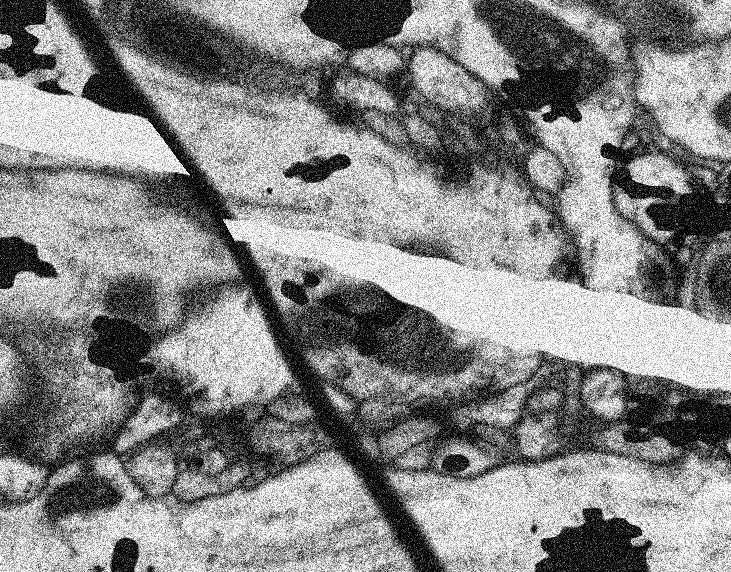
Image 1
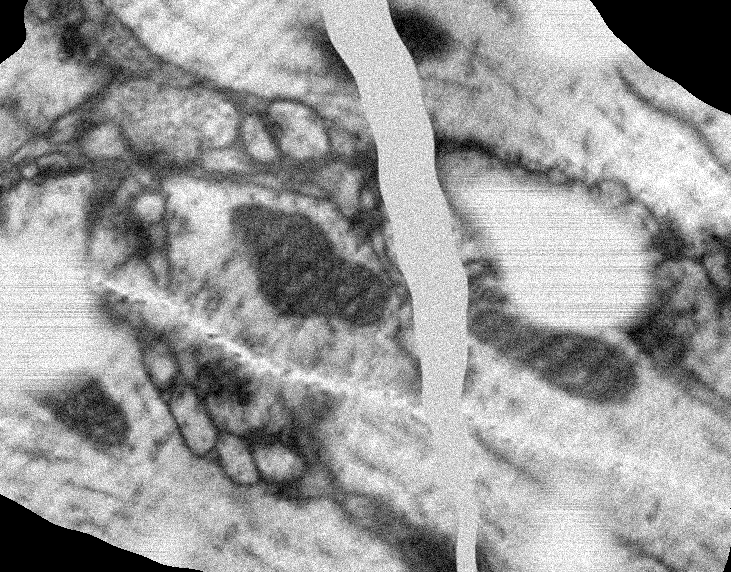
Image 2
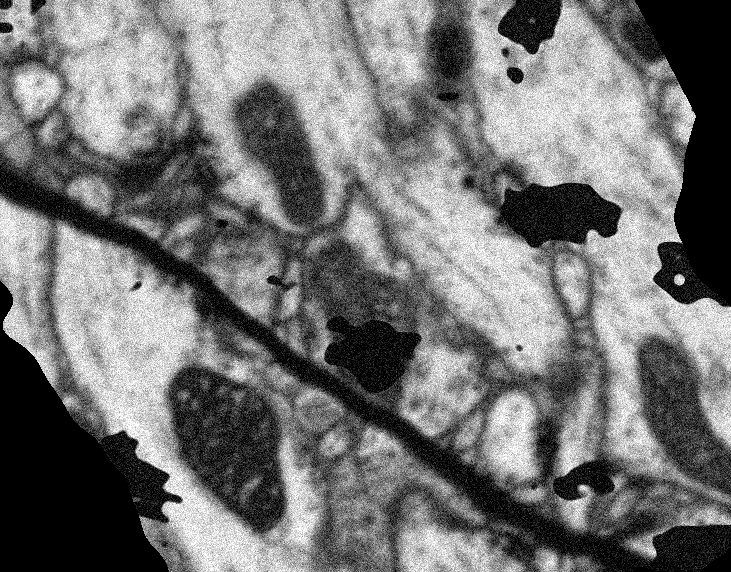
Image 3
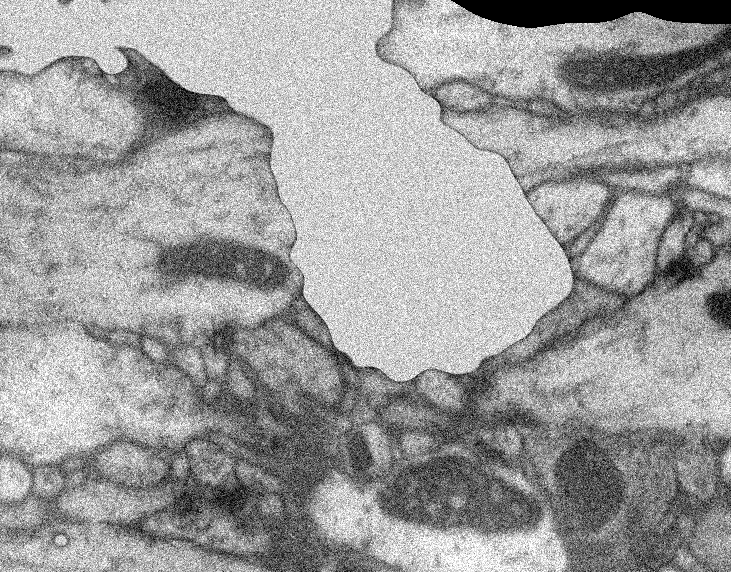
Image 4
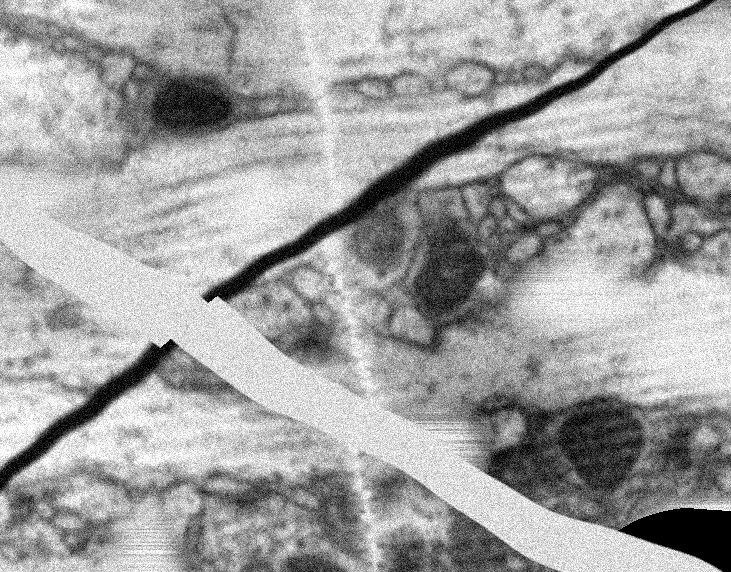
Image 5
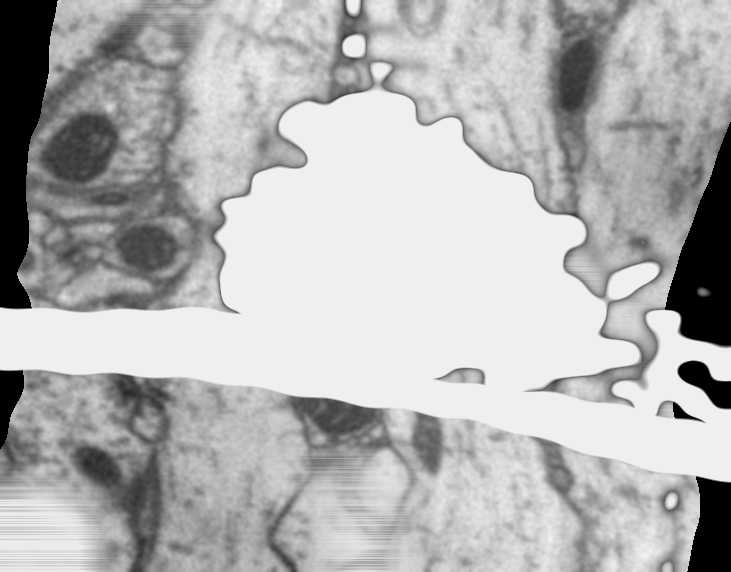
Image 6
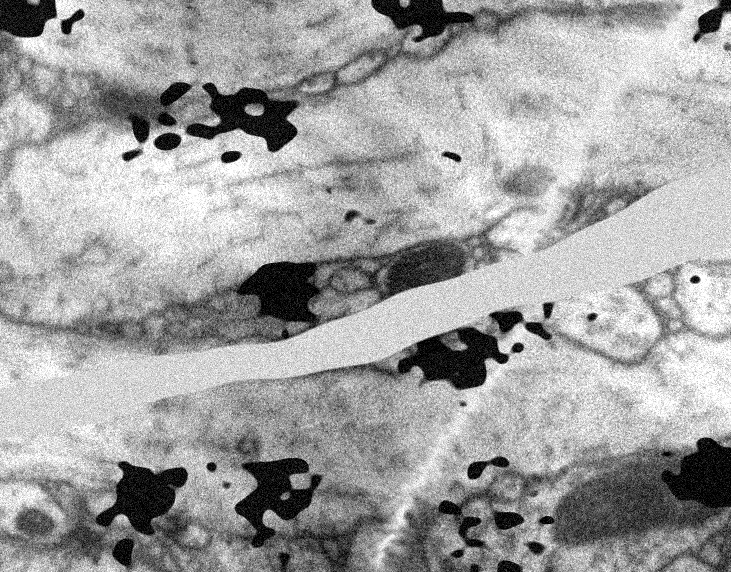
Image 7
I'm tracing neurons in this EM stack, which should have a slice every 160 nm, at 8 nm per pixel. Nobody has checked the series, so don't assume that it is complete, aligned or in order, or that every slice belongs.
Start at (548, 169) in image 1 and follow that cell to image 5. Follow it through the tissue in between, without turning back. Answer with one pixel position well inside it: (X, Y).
(545, 186)

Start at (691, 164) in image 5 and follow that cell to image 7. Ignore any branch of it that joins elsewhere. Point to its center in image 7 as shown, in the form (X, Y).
(719, 298)

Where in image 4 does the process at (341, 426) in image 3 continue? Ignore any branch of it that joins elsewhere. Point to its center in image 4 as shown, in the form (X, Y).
(507, 438)

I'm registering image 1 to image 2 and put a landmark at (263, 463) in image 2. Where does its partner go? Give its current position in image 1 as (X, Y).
(358, 82)

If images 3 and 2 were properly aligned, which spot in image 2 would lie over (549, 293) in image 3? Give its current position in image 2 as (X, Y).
(201, 410)

